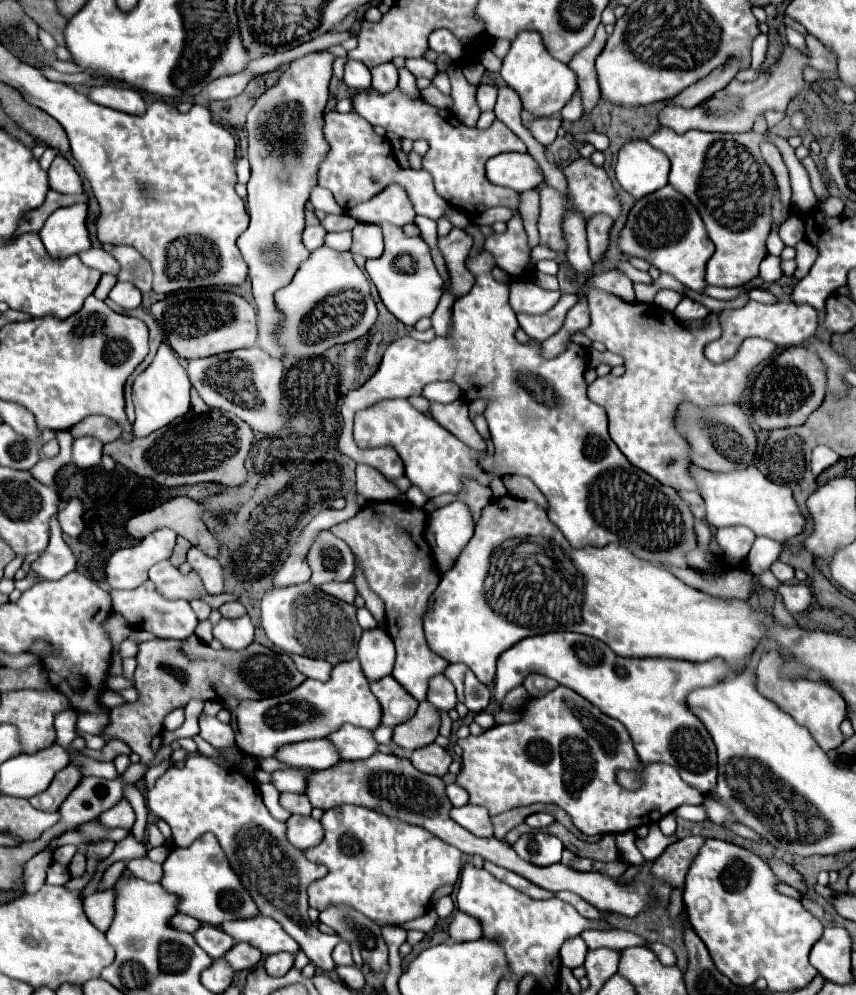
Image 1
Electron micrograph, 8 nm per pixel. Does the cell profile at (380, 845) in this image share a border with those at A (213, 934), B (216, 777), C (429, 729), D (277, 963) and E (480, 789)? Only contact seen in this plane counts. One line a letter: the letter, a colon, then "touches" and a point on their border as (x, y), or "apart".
A: apart
B: touches (317, 879)
C: apart
D: apart
E: apart

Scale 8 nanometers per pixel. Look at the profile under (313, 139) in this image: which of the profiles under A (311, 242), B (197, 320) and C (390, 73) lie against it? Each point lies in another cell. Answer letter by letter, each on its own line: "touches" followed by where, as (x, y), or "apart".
A: touches (302, 240)
B: touches (256, 325)
C: apart

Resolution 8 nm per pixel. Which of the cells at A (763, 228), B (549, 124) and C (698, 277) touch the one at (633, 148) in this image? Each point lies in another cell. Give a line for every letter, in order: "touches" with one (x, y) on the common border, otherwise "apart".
A: touches (663, 154)
B: apart
C: touches (651, 193)

